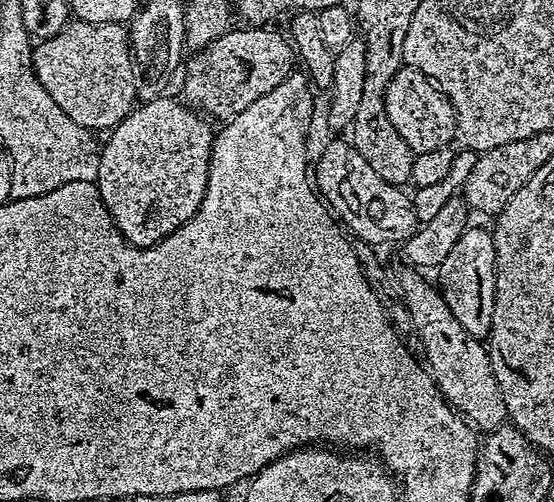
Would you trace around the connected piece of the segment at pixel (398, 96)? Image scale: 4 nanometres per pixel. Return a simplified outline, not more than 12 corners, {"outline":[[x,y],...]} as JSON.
{"outline":[[399,68],[385,112],[415,153],[448,147],[457,118],[422,71]]}

